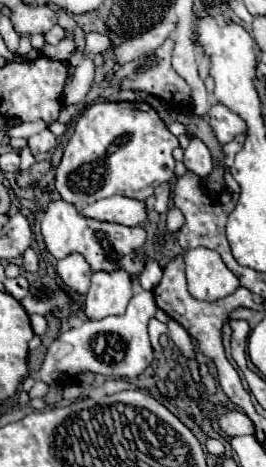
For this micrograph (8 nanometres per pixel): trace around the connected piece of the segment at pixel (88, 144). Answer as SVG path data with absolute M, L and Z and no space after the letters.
M95 102L91 104L79 118L75 132L65 146L63 160L55 174L55 190L61 194L65 202L73 202L75 206L85 206L97 202L107 196L127 196L127 198L141 198L145 188L157 188L159 184L173 180L175 158L173 150L179 146L177 138L167 130L165 122L159 114L145 102Z

